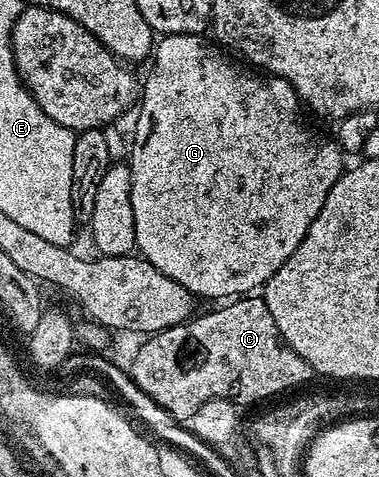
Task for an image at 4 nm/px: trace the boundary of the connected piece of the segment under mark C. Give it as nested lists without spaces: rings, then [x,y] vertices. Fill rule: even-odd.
[[[242,296],[223,306],[226,306],[223,310],[214,310],[211,314],[199,313],[180,326],[149,335],[147,343],[130,366],[128,373],[134,383],[149,398],[156,400],[156,404],[171,419],[186,420],[182,418],[192,417],[209,398],[222,398],[218,400],[229,400],[231,403],[258,402],[261,398],[270,398],[289,386],[298,386],[312,378],[310,365],[282,341],[282,333],[276,328],[276,320],[272,320],[272,312],[268,312],[265,297]]]

